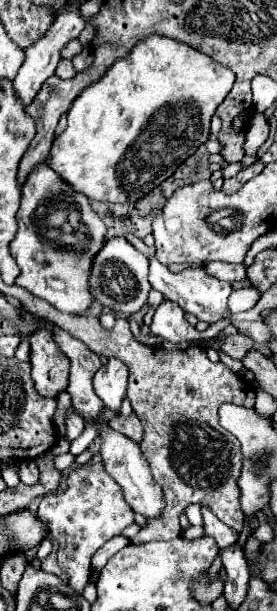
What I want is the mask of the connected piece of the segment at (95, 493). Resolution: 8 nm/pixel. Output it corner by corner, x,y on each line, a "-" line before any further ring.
88,463
70,471
66,475
66,491
44,495
38,515
48,525
50,537
60,545
58,563
76,593
82,593
90,579
90,559
96,549
134,523
134,511
124,501
120,485
106,473
102,463

